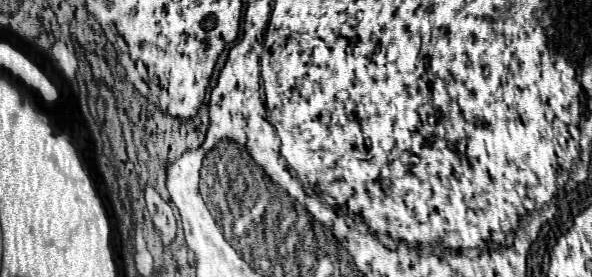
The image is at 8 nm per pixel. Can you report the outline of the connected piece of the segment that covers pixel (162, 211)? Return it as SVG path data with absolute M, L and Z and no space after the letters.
M146 187L146 207L150 211L150 217L160 231L162 243L170 245L176 235L176 217L172 213L172 207L168 201L164 201L154 187Z

